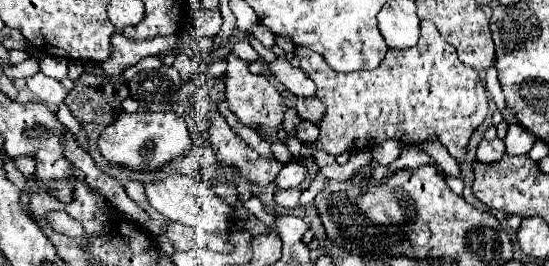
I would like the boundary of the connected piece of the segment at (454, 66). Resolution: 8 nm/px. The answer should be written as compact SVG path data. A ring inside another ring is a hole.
M421 22L421 38L413 48L387 50L375 70L335 72L309 48L295 48L301 70L315 82L317 98L327 106L327 116L319 124L319 148L333 156L345 150L371 148L387 138L405 144L437 138L455 160L465 156L471 132L489 112L487 90L479 74L465 66L455 48L435 30L431 22Z

